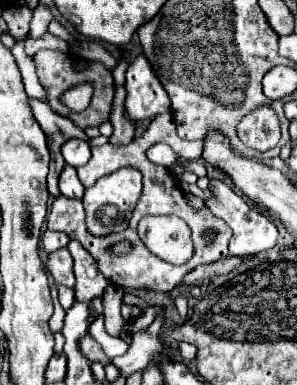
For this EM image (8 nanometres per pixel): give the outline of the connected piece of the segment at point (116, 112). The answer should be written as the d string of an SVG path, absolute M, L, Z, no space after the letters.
M117 88L115 90L115 98L113 98L113 110L111 110L111 124L113 124L113 134L109 138L111 144L129 144L133 140L133 124L125 118L125 88Z

